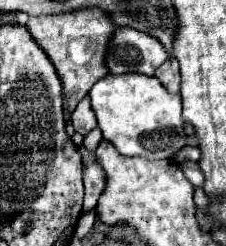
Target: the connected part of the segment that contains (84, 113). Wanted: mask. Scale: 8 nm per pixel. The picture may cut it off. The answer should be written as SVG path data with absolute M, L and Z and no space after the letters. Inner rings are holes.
M84 96L84 100L80 100L80 104L76 106L76 110L72 114L72 126L80 134L86 134L96 126L96 116L92 114L92 106L90 106L88 96Z

